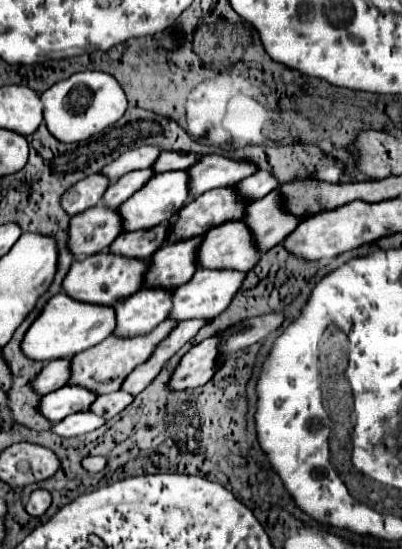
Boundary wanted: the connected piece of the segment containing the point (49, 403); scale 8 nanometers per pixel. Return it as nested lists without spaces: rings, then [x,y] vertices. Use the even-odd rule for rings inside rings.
[[[65,385],[55,393],[47,393],[41,399],[39,411],[43,417],[51,421],[63,421],[67,415],[87,411],[97,399],[97,393],[79,387],[79,385]]]

